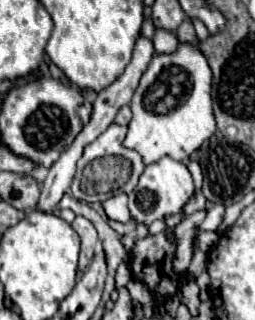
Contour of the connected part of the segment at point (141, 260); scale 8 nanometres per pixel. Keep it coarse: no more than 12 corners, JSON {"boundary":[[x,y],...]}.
{"boundary":[[165,234],[137,240],[131,272],[157,304],[175,294],[177,244]]}

